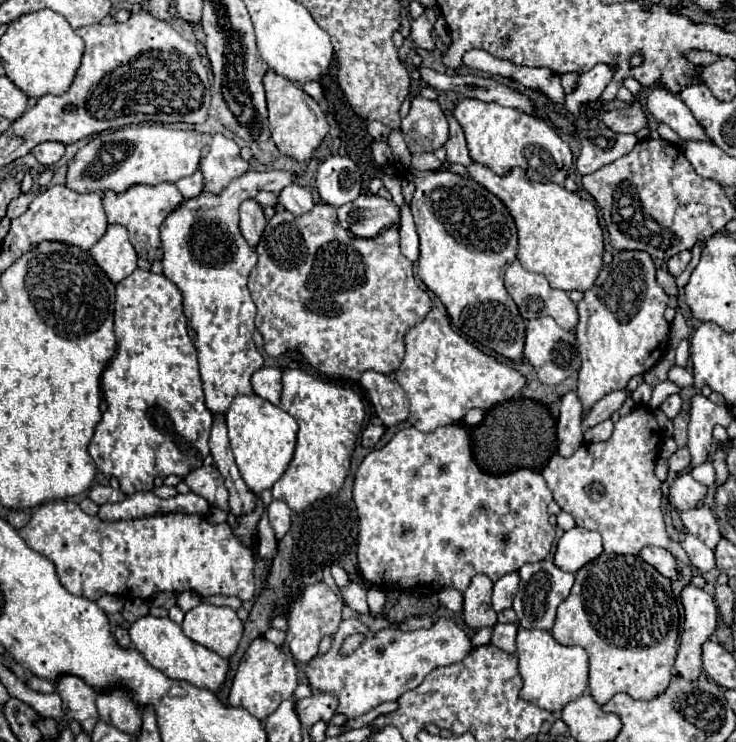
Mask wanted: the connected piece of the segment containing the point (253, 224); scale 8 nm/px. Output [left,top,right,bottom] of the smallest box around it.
[240,199,266,247]

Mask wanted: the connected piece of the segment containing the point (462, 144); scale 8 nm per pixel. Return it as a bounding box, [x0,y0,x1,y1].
[444,111,472,167]

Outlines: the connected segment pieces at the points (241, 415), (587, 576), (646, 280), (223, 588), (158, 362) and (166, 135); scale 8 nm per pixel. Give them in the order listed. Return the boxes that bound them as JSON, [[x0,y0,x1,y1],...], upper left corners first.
[[226,395,298,493],[552,553,680,703],[576,251,670,411],[18,501,254,601],[88,269,212,495],[66,125,202,193]]

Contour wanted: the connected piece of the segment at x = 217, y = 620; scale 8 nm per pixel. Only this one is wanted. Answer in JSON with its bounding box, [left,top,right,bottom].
[182,603,242,657]

